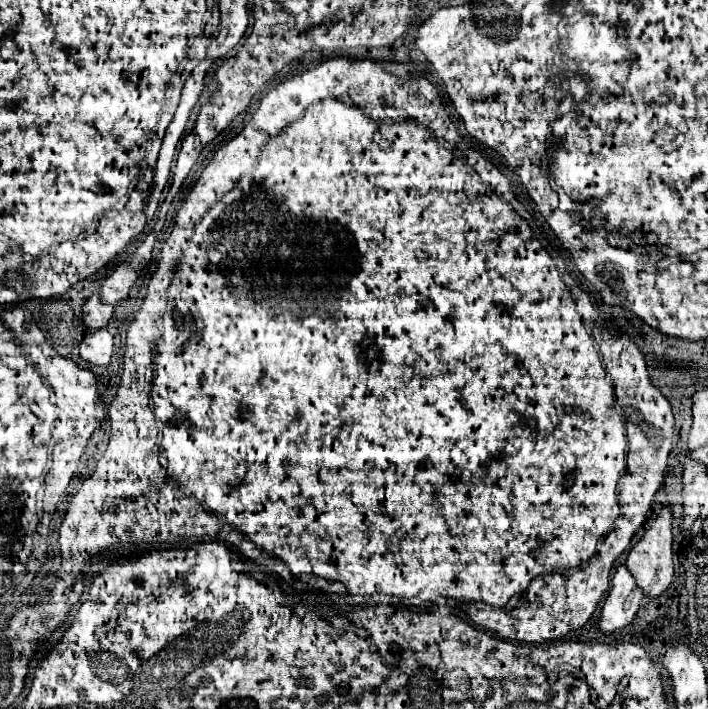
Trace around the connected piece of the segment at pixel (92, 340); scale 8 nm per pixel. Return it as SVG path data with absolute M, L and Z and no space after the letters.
M101 329L95 333L87 333L79 343L79 357L91 365L107 367L113 357L113 337L109 331Z

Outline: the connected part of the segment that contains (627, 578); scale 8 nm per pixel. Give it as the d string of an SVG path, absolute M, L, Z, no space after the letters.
M625 565L617 569L611 581L611 591L605 599L601 617L599 617L599 631L603 635L615 633L629 625L639 611L643 601L643 591L635 585L635 579L627 571Z

